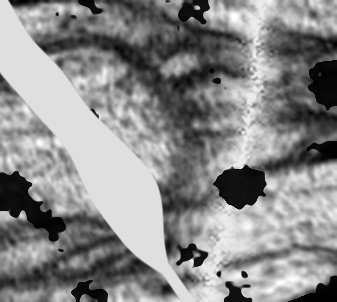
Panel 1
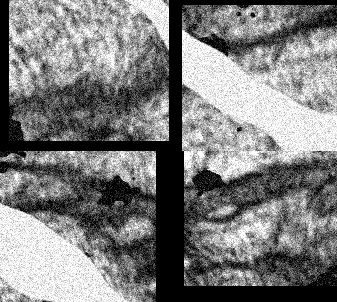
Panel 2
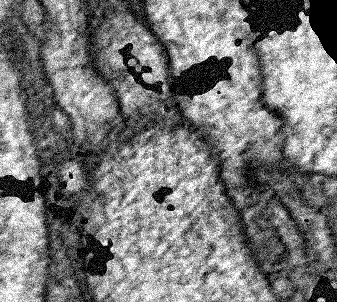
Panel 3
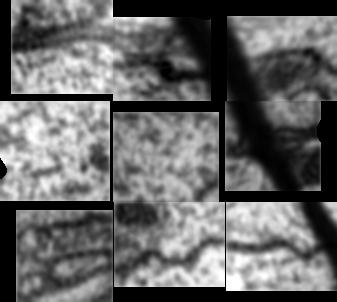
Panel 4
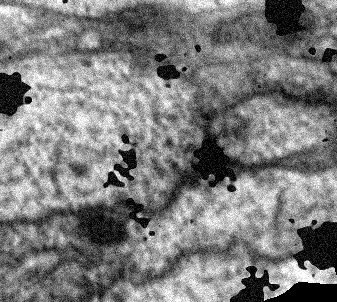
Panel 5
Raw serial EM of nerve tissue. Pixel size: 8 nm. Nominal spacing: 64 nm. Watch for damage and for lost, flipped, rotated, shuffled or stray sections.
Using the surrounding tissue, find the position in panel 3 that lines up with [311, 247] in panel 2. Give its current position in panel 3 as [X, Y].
[79, 29]

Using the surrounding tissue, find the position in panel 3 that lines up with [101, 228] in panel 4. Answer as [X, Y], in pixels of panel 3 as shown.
[254, 227]

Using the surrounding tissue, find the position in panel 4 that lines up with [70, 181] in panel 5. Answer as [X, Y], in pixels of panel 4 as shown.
[98, 175]

